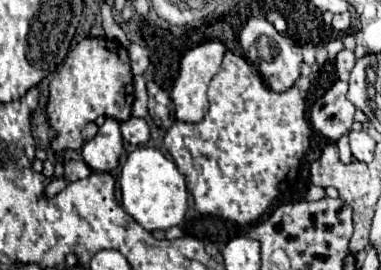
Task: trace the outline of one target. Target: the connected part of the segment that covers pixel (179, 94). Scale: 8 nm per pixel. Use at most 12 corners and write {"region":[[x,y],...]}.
{"region":[[208,41],[180,61],[170,91],[174,115],[198,123],[226,47]]}

